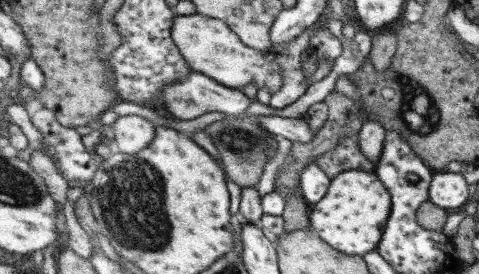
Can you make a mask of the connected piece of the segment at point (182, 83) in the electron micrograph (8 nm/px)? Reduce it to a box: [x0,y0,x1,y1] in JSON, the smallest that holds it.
[162,70,254,119]

